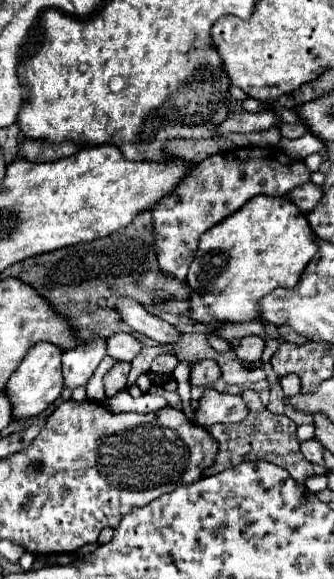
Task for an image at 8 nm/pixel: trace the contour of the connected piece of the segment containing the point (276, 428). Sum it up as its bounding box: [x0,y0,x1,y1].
[208,389,314,485]

